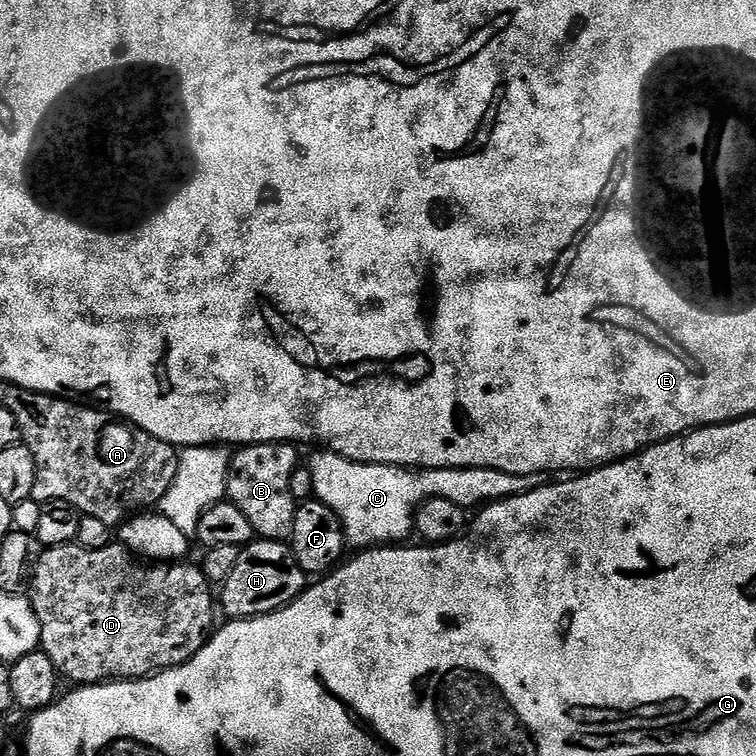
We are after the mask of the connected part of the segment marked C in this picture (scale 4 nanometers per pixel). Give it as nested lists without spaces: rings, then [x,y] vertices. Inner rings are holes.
[[[316,450],[310,467],[314,474],[315,499],[338,514],[344,527],[344,539],[356,550],[407,541],[404,539],[411,537],[416,527],[416,511],[431,497],[441,496],[472,510],[494,500],[507,500],[509,496],[528,492],[542,483],[540,476],[515,476],[493,468],[413,470],[396,468],[393,464],[359,464],[327,450]]]

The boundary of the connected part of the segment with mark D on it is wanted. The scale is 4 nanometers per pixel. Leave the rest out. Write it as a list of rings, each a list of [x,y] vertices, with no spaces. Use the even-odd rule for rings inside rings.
[[[75,542],[63,544],[57,548],[44,548],[40,557],[36,560],[36,568],[32,571],[30,581],[30,599],[34,606],[34,614],[38,614],[40,623],[40,648],[54,662],[56,671],[65,681],[73,680],[76,686],[90,684],[107,684],[117,680],[147,680],[158,672],[165,672],[171,668],[182,666],[202,646],[208,643],[214,629],[217,627],[216,612],[218,616],[218,600],[212,597],[214,585],[206,578],[203,567],[199,563],[189,562],[145,562],[141,557],[132,553],[119,542],[113,542],[102,546],[102,550],[86,550],[82,545]]]

